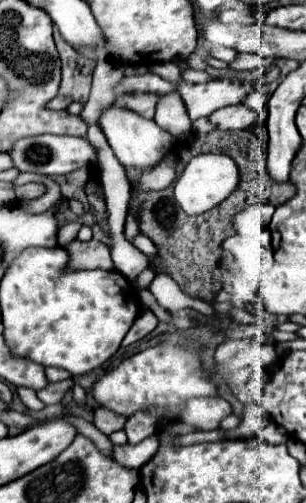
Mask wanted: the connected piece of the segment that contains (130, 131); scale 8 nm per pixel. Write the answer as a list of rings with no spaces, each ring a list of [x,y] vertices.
[[[110,106],[104,110],[98,122],[108,138],[110,148],[114,150],[114,156],[124,168],[152,168],[174,148],[172,134],[162,130],[154,120],[142,120],[140,116],[134,116],[134,112],[122,112],[122,108]]]

